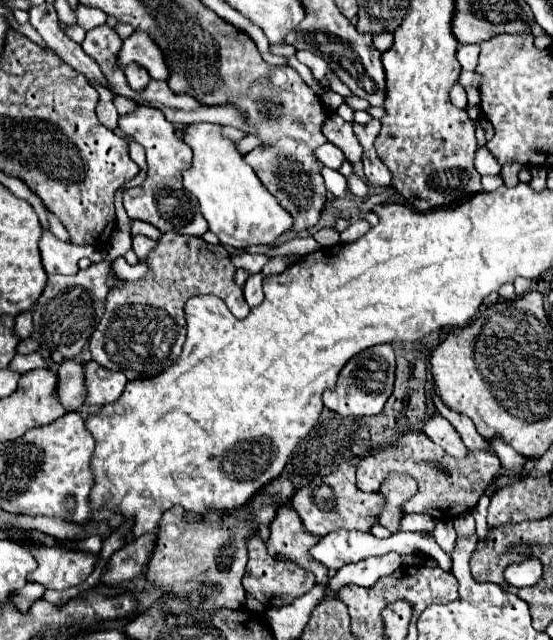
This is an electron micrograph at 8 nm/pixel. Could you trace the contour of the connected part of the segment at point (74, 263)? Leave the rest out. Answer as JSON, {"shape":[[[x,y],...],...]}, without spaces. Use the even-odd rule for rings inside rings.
{"shape":[[[42,229],[40,237],[40,255],[42,255],[42,265],[48,275],[60,273],[60,275],[74,275],[78,273],[78,261],[86,255],[96,255],[100,253],[96,247],[90,245],[72,245],[56,239],[50,231]]]}

